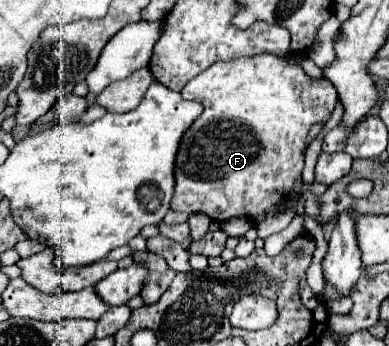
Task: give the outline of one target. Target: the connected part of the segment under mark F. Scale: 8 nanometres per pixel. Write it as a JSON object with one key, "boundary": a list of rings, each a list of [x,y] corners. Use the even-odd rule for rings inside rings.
{"boundary":[[[260,54],[260,56],[252,56],[252,58],[236,58],[236,60],[228,60],[228,62],[218,62],[214,66],[210,66],[208,70],[204,70],[202,74],[198,74],[196,78],[192,78],[184,88],[182,88],[182,98],[186,100],[198,100],[204,104],[204,112],[202,116],[188,128],[188,132],[184,134],[182,138],[182,144],[180,144],[180,150],[178,150],[178,156],[176,156],[176,194],[172,198],[172,210],[180,210],[180,212],[186,212],[186,214],[196,214],[196,212],[202,212],[206,216],[210,216],[214,222],[224,222],[224,220],[230,220],[234,216],[238,218],[248,218],[248,220],[254,220],[254,228],[258,232],[260,238],[268,238],[270,234],[276,234],[280,230],[284,230],[292,218],[296,216],[294,208],[292,206],[284,206],[288,202],[294,202],[298,192],[294,190],[296,184],[300,182],[302,178],[302,166],[304,166],[304,150],[306,150],[306,138],[308,138],[308,132],[312,130],[314,124],[322,122],[326,124],[330,118],[332,118],[332,112],[336,108],[336,88],[330,84],[330,80],[326,78],[310,78],[302,66],[294,66],[294,62],[290,62],[286,56],[276,56],[276,54]]]}

